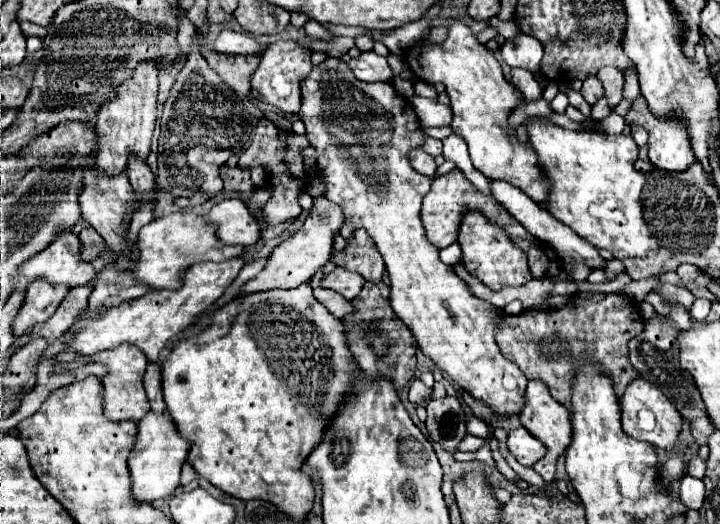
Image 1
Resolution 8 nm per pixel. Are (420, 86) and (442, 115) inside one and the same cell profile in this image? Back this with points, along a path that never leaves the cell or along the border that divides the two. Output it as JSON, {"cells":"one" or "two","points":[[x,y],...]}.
{"cells":"two","points":[[415,95],[422,96],[423,98],[429,98],[429,100],[433,100],[435,102],[438,101]]}

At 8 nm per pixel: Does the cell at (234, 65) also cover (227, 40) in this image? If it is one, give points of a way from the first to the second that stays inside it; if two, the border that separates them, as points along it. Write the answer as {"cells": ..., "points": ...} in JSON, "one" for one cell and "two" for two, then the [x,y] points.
{"cells":"two","points":[[217,52],[222,54],[247,56],[254,55],[255,53],[257,53],[257,51],[263,49]]}

